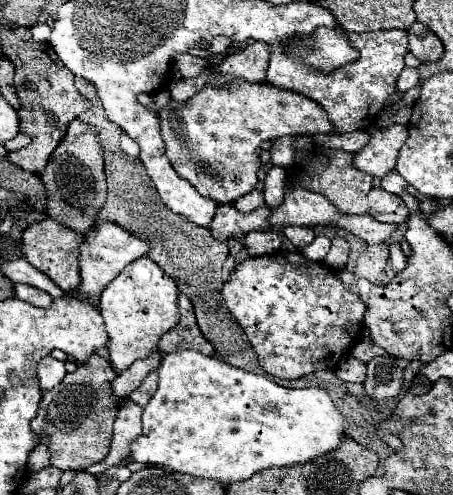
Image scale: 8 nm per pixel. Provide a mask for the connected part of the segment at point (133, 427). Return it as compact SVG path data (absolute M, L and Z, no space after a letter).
M123 402L117 414L117 420L113 424L113 440L111 450L99 464L93 464L89 468L91 474L101 476L111 466L117 466L129 456L129 444L141 434L141 414L143 408L135 408L135 402Z

